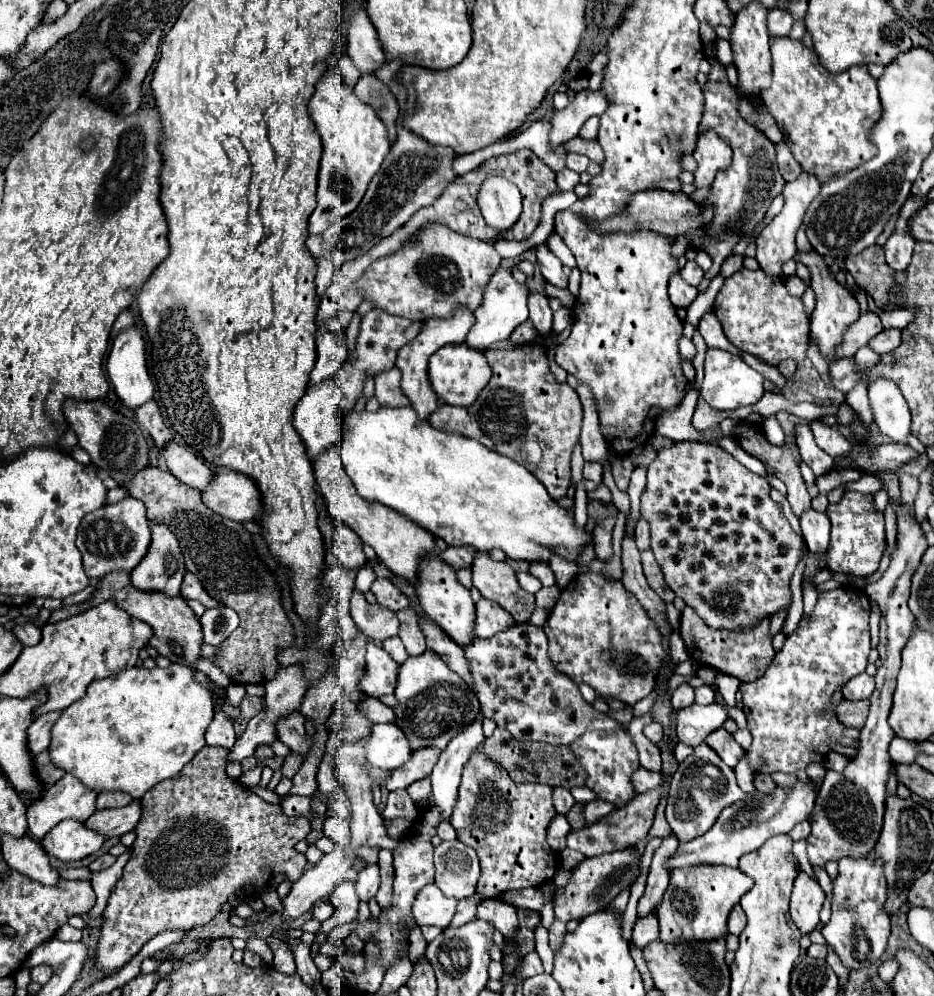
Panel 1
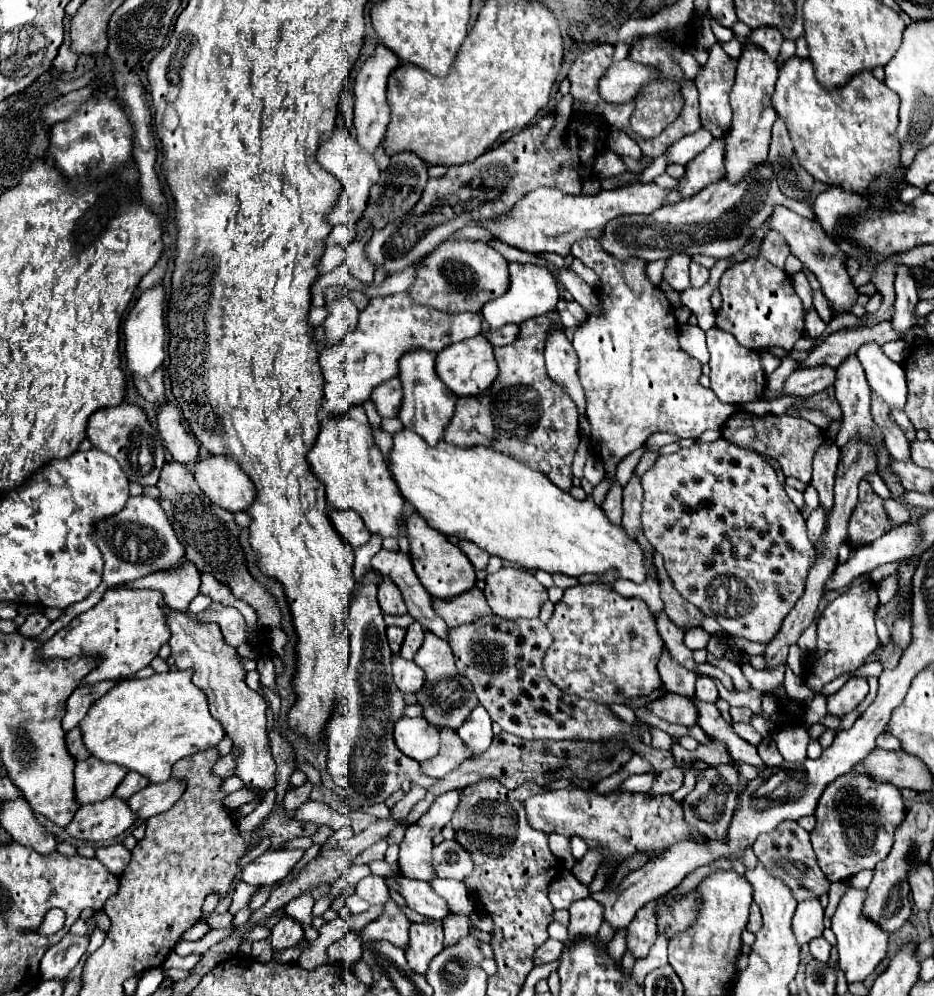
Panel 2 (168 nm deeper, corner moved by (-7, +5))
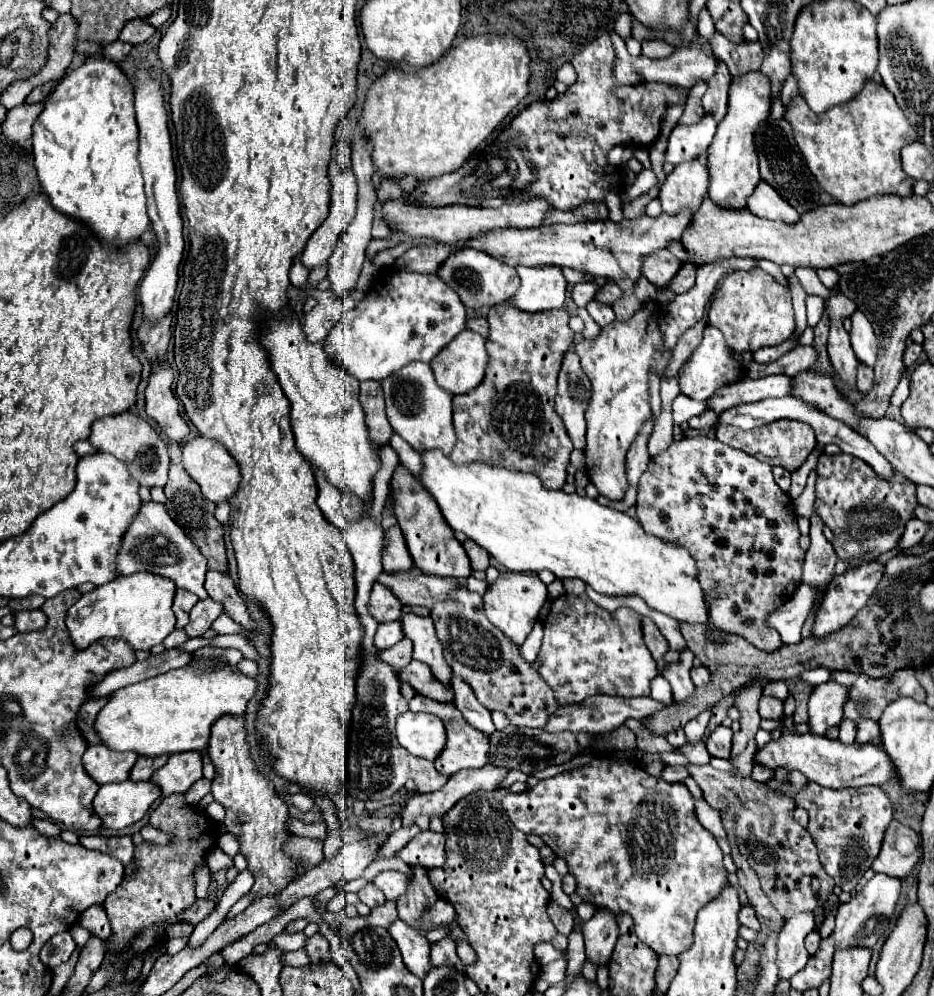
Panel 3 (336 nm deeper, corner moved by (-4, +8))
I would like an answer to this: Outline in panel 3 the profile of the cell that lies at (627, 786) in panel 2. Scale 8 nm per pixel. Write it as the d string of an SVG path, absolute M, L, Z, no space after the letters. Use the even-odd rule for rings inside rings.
M668 766L664 772L662 772L662 778L668 780L668 782L678 782L678 780L684 780L688 778L688 770L684 766Z

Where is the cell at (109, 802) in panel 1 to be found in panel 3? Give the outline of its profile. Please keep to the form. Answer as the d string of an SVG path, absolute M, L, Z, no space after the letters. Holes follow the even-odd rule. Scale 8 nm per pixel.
M166 754L162 758L138 758L138 762L134 764L134 768L130 772L130 778L132 780L148 780L148 778L152 778L152 774L158 768L162 768L166 764L166 760L168 760Z

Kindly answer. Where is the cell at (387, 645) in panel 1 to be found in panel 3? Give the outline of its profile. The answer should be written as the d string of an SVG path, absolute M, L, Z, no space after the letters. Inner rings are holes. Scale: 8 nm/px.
M386 622L386 624L378 626L376 636L374 636L374 644L376 644L378 650L384 650L384 648L394 646L402 638L404 638L404 634L402 634L402 628L400 628L400 622Z

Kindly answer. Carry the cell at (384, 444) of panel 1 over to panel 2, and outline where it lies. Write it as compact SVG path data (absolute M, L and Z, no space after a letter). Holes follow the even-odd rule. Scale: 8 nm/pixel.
M401 429L393 435L393 447L387 455L387 463L403 499L415 507L415 511L429 523L429 527L441 531L443 535L469 539L491 555L499 555L501 559L523 569L543 569L547 573L579 577L583 573L605 573L607 569L615 567L621 579L629 579L633 583L643 583L647 577L643 551L637 541L631 541L623 527L611 525L599 505L589 499L573 499L569 493L553 485L547 475L529 469L505 453L483 445L457 447L443 439L431 447L421 437L417 437L417 433Z

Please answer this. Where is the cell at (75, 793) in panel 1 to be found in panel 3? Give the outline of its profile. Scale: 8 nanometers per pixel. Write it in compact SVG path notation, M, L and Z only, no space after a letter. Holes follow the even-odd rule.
M90 746L84 752L84 768L98 784L122 782L130 776L130 770L140 754L114 752L108 746Z

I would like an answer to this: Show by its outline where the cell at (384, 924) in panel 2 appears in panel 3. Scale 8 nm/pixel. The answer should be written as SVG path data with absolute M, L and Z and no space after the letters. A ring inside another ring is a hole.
M396 920L388 928L388 932L392 934L392 938L396 940L396 944L402 952L404 966L414 976L418 976L422 980L430 970L430 944L428 944L428 940L422 934L418 934L414 928L406 926L406 922L402 922L402 920Z

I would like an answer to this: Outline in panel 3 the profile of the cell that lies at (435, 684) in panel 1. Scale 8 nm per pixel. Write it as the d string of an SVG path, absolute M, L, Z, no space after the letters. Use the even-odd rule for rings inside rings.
M402 614L400 624L402 624L404 636L410 638L412 644L414 644L412 658L428 664L432 668L434 676L442 684L450 686L452 670L450 670L448 662L442 656L442 644L436 636L432 618L428 618L428 616L424 618L424 616L416 616L416 614Z

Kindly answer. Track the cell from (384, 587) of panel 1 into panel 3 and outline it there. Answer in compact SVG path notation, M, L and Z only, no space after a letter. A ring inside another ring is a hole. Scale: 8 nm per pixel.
M378 582L372 586L368 606L370 606L370 616L374 616L374 620L380 624L398 620L402 614L402 604L398 602L398 598L394 598L394 594Z

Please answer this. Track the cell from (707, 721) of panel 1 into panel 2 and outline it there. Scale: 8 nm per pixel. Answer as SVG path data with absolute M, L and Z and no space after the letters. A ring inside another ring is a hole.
M669 693L661 699L655 699L651 703L651 709L657 717L661 717L669 723L677 723L677 725L685 725L685 727L697 725L699 709L687 697L677 697L677 695Z

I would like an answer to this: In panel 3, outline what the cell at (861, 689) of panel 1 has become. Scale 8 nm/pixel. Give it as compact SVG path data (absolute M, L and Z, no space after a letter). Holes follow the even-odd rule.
M834 680L818 684L808 700L808 726L810 734L824 736L828 728L842 722L842 706L848 690Z

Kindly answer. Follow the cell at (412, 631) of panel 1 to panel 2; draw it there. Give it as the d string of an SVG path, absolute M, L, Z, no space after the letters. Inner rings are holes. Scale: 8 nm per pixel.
M413 621L407 627L407 635L405 635L405 641L403 641L403 647L401 647L401 653L399 655L405 657L405 659L413 659L413 655L417 653L417 649L423 643L423 637L425 637L425 631L423 631L421 623Z

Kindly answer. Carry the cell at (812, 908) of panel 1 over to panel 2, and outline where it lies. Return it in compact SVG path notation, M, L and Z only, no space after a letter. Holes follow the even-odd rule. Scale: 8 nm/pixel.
M817 897L805 899L797 905L795 917L793 917L793 931L799 941L799 945L809 943L815 937L823 935L823 907Z

